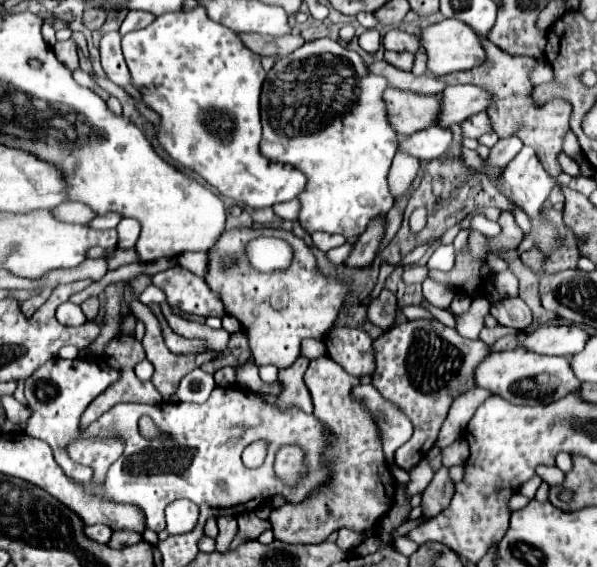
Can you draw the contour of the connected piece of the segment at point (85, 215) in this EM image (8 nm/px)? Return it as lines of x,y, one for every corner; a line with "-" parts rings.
67,201
63,205
57,205
53,209
55,217
61,217
61,221
71,221
71,223
89,223
95,219
95,211
87,207
85,203
79,201

